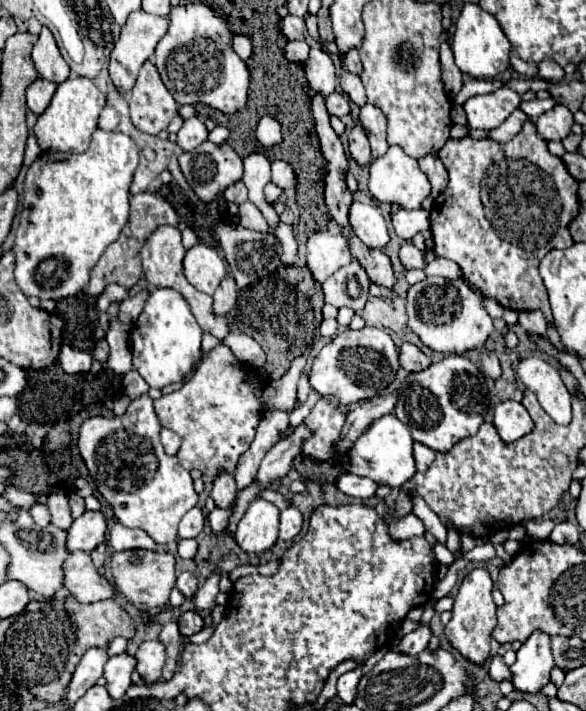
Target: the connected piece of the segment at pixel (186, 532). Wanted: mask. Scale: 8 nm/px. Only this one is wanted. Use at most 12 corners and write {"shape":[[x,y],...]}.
{"shape":[[200,507],[190,509],[178,525],[178,537],[196,537],[204,527]]}

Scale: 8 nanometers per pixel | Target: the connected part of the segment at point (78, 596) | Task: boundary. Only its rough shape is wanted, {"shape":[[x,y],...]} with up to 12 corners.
{"shape":[[70,553],[62,565],[64,589],[78,603],[114,597],[90,553]]}

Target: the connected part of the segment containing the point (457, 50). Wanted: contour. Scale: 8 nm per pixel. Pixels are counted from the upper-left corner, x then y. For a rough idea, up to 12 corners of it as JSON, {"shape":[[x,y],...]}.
{"shape":[[466,3],[452,51],[458,69],[494,79],[510,41],[494,15]]}

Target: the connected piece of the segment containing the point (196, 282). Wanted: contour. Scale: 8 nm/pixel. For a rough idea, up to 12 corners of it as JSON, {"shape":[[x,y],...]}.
{"shape":[[198,243],[186,251],[184,277],[212,295],[226,277],[214,247]]}

